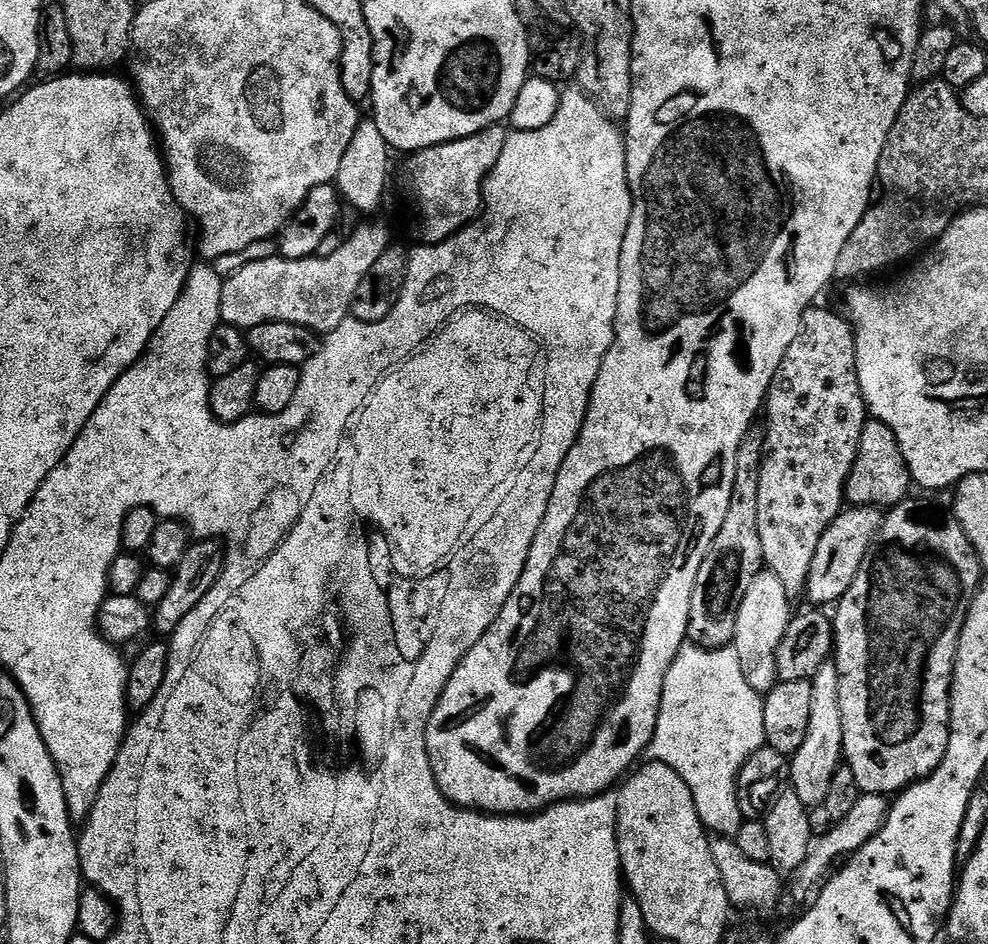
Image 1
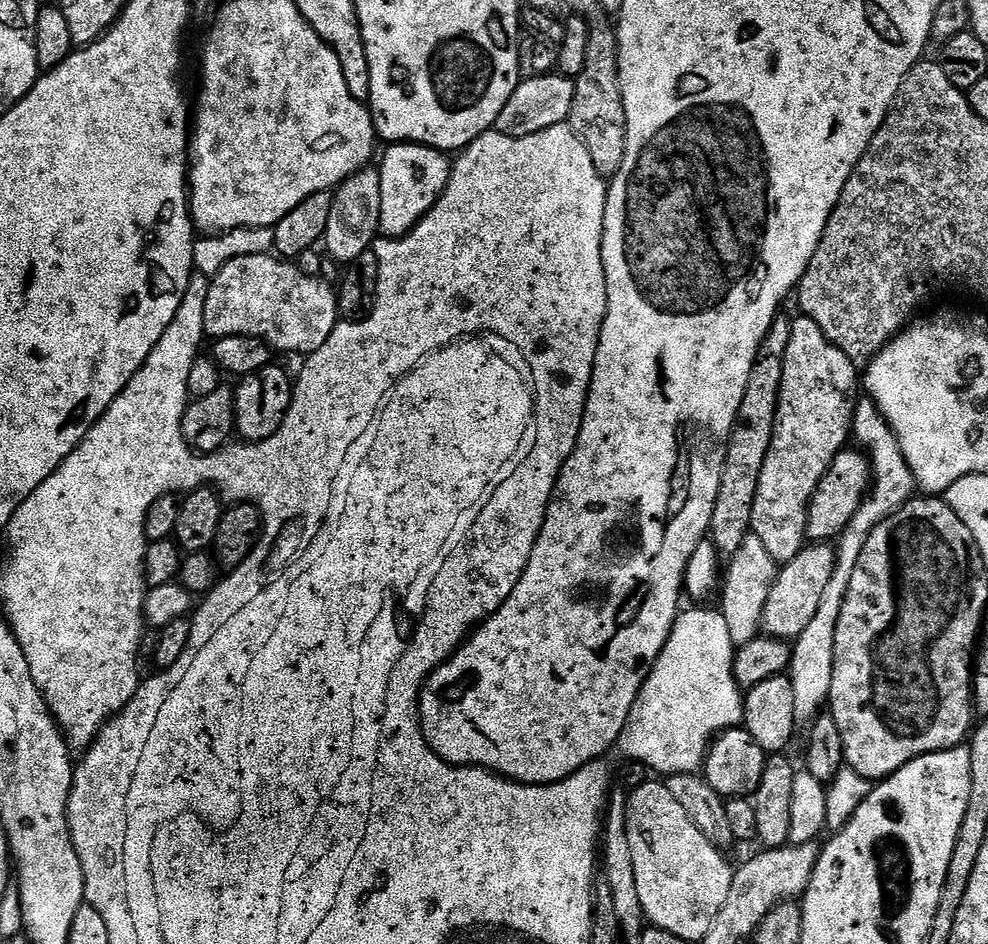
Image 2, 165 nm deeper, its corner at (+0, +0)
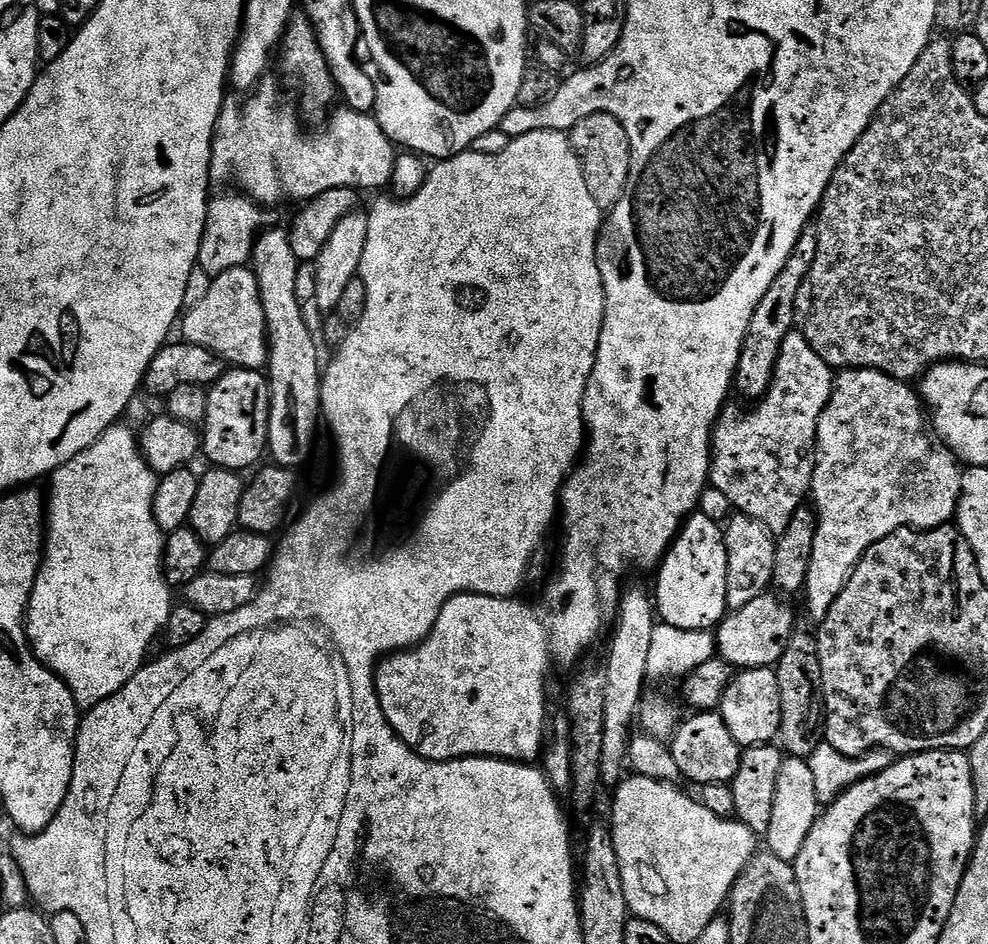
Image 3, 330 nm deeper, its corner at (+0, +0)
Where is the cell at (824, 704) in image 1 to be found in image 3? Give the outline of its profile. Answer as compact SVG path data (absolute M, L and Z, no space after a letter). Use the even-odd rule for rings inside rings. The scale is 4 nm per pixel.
M850 368L835 377L830 402L818 422L816 465L810 493L811 499L816 499L816 533L803 595L808 596L808 612L813 621L822 621L830 614L830 606L834 606L838 594L842 594L856 563L874 542L899 528L941 528L955 517L964 481L962 468L943 443L932 444L931 439L929 413L911 383L895 380L872 368Z

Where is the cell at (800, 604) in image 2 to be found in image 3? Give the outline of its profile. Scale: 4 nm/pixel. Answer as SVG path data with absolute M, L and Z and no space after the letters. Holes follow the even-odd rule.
M765 594L754 598L754 602L749 602L746 606L729 611L724 619L720 621L715 629L716 651L719 659L731 664L733 669L743 670L746 668L771 668L782 658L786 646L790 642L792 633L797 631L796 616L792 613L792 608L779 595Z

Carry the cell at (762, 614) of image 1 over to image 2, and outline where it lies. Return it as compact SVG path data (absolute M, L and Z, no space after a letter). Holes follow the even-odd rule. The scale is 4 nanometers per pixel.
M751 534L746 538L746 542L742 542L735 556L731 557L729 564L732 565L729 568L727 565L726 575L722 580L724 597L721 598L720 604L718 603L718 608L726 618L726 630L730 630L733 645L739 646L761 635L766 598L770 598L778 565L774 558L770 558L770 553L766 551L766 546L762 546L760 539Z

